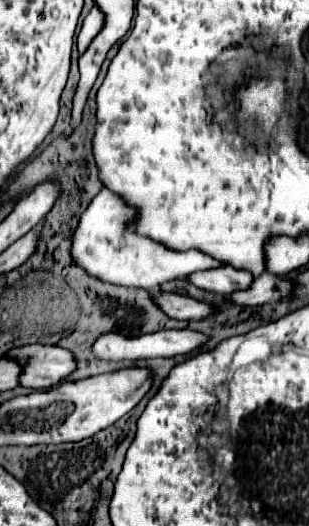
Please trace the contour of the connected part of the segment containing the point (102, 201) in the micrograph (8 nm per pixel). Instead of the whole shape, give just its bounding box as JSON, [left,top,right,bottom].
[71,188,223,290]

